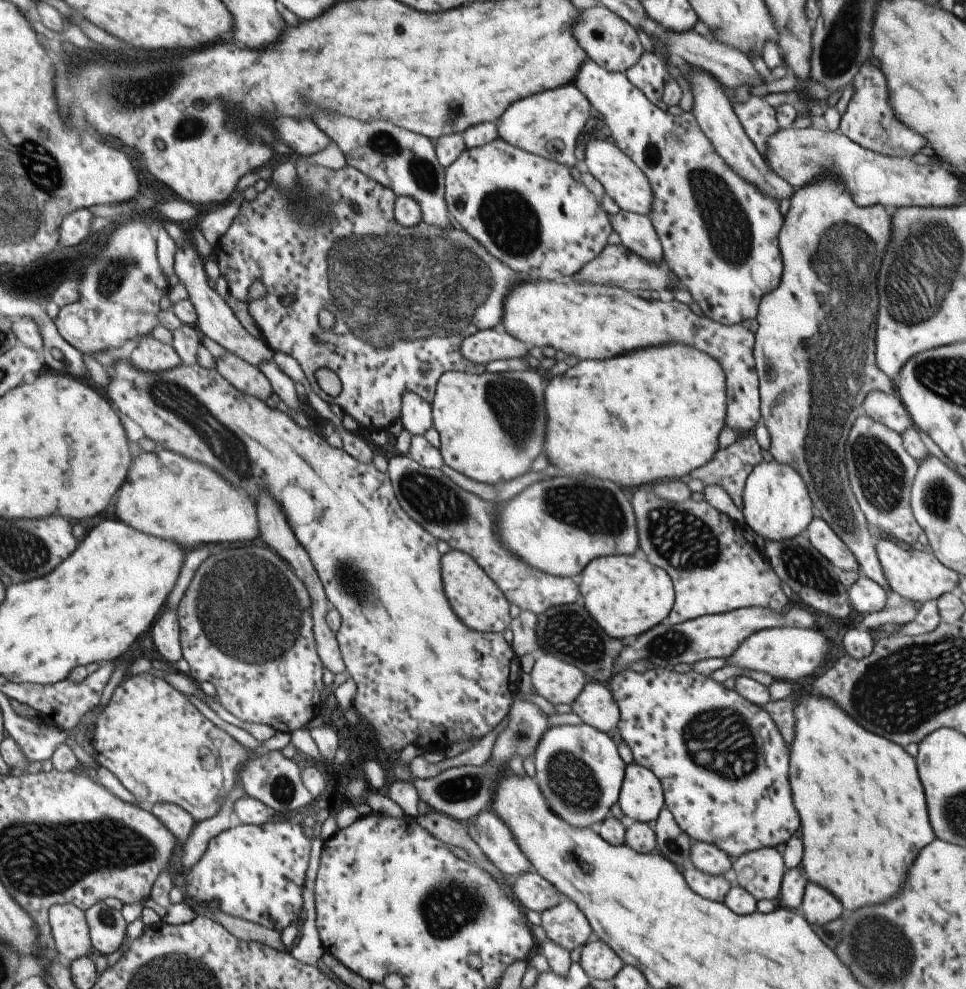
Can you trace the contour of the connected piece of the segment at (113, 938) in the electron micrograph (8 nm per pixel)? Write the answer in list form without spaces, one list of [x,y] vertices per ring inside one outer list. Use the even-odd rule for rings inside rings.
[[[101,901],[84,910],[84,917],[93,954],[106,956],[115,952],[126,931],[120,910],[115,910]]]

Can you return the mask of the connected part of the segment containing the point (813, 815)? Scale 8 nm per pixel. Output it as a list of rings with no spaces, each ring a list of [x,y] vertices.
[[[804,690],[792,712],[794,733],[791,744],[788,744],[789,782],[793,806],[801,820],[803,844],[799,867],[807,881],[829,891],[845,911],[863,904],[885,902],[897,894],[905,878],[903,874],[917,852],[935,838],[929,828],[915,759],[904,747],[860,727],[854,718],[827,697],[807,694]]]

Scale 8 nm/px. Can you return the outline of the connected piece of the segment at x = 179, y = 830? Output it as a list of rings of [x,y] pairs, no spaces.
[[[155,803],[150,813],[160,820],[161,824],[164,824],[177,840],[188,838],[195,824],[188,812],[173,803]]]

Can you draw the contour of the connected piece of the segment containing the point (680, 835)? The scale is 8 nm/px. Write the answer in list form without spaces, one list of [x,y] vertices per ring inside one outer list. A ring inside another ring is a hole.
[[[663,807],[653,824],[656,838],[655,851],[675,866],[679,866],[688,859],[689,837],[674,821],[673,815]]]

